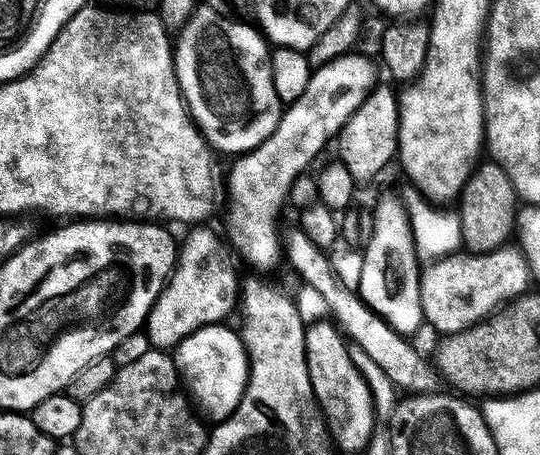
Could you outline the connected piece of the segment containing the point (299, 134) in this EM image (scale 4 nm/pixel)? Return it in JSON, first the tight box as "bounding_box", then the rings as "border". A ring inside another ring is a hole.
{"bounding_box":[230,53,377,267],"border":[[[351,53],[340,57],[327,66],[317,70],[307,86],[306,93],[298,102],[291,104],[281,116],[278,129],[262,146],[253,152],[237,158],[230,175],[230,189],[232,199],[237,204],[232,211],[238,222],[230,229],[232,239],[231,246],[247,257],[258,267],[272,267],[282,257],[282,239],[278,237],[276,219],[282,209],[289,202],[290,193],[300,176],[305,174],[308,168],[324,151],[328,143],[337,138],[346,124],[352,119],[354,113],[364,104],[368,96],[377,86],[376,69],[371,61]]]}

